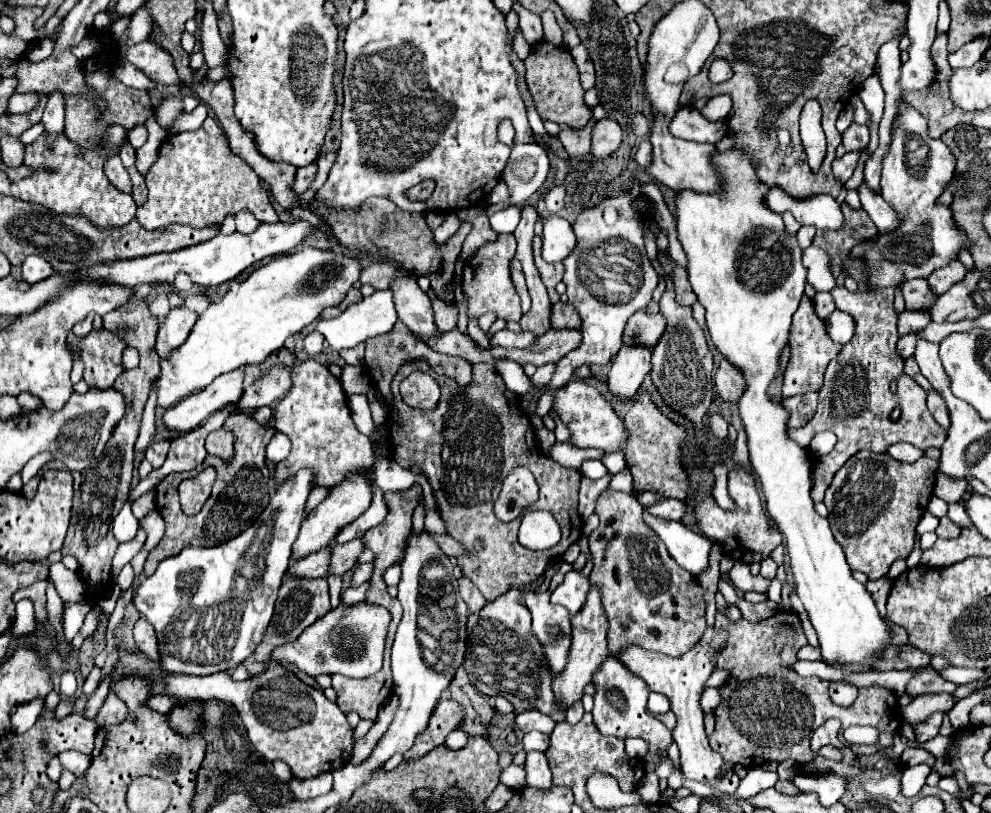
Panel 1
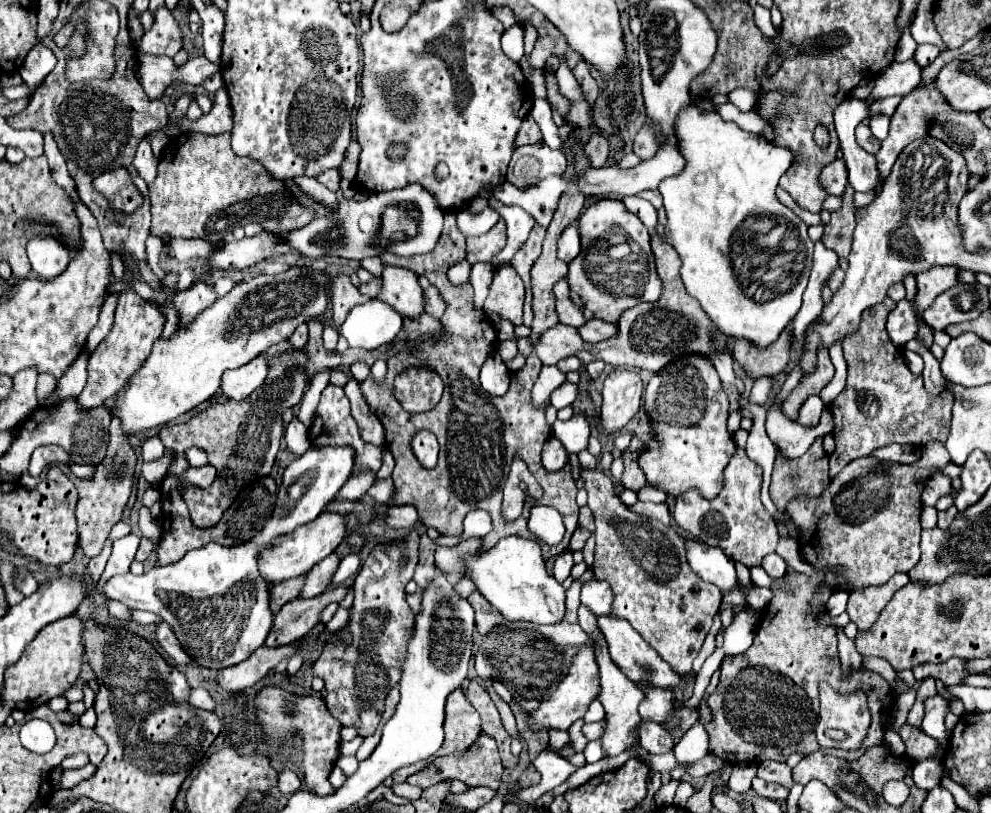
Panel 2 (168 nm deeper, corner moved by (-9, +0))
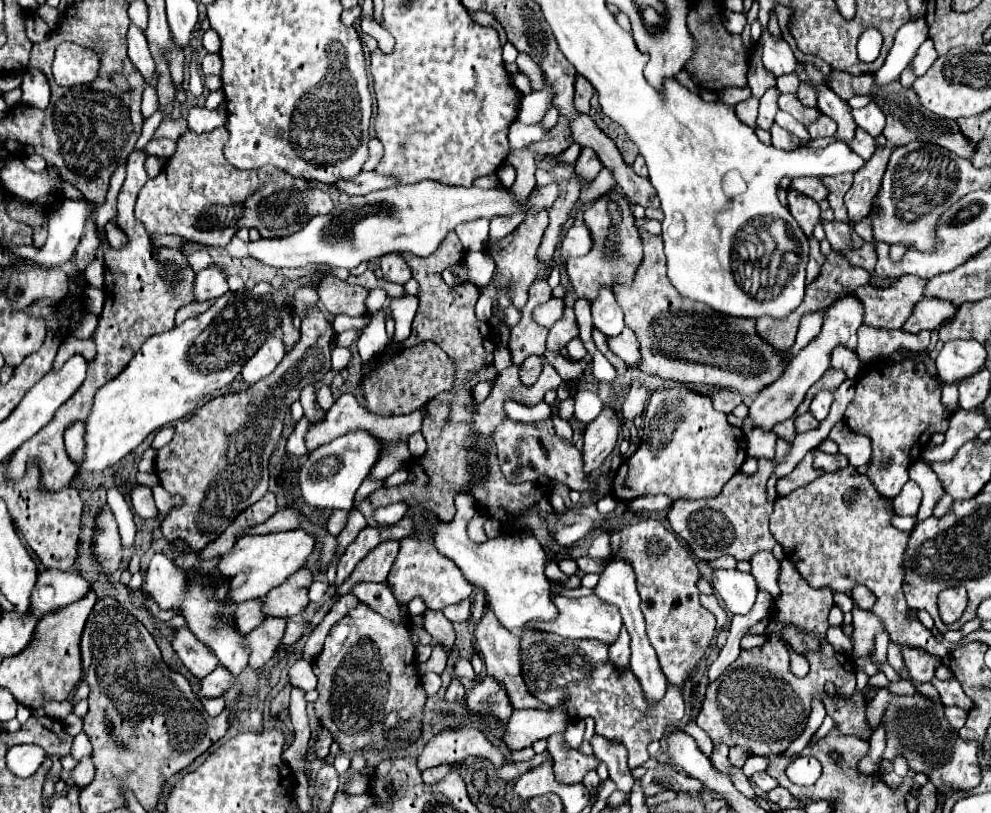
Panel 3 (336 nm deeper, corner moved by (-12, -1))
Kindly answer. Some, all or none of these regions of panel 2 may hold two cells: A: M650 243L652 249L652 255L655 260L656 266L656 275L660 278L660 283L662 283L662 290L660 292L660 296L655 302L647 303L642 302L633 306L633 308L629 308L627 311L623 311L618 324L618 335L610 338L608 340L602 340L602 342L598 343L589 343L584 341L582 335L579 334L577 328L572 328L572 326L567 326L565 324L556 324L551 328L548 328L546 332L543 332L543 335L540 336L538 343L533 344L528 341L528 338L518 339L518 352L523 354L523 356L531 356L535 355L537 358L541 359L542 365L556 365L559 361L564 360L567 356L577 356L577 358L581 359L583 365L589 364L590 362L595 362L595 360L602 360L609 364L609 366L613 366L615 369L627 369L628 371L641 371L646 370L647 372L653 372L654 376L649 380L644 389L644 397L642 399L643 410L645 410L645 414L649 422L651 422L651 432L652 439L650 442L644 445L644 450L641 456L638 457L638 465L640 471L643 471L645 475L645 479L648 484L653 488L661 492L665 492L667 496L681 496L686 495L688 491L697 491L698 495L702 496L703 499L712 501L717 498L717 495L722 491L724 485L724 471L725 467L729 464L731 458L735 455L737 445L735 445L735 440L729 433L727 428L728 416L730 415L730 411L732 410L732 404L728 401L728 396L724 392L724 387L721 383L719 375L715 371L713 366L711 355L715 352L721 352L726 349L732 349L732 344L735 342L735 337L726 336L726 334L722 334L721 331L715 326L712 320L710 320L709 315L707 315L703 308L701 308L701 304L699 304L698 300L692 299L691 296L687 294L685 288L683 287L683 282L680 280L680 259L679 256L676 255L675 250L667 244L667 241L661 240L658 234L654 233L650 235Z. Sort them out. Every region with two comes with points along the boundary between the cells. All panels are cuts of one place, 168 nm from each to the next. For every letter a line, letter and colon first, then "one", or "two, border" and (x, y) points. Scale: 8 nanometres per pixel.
A: two, border (710, 359), (704, 355), (683, 355), (668, 363), (654, 374)

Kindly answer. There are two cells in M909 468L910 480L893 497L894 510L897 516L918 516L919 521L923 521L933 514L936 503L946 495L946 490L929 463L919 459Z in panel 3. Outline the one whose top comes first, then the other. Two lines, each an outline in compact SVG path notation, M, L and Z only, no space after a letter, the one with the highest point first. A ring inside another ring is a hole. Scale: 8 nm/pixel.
M919 459L919 461L911 464L909 468L910 480L915 481L922 489L923 498L917 516L919 521L923 521L923 519L927 519L933 514L936 503L946 495L946 490L944 490L942 481L931 469L929 463L923 463Z
M907 481L900 493L893 497L897 516L917 516L923 498L922 489L915 481Z

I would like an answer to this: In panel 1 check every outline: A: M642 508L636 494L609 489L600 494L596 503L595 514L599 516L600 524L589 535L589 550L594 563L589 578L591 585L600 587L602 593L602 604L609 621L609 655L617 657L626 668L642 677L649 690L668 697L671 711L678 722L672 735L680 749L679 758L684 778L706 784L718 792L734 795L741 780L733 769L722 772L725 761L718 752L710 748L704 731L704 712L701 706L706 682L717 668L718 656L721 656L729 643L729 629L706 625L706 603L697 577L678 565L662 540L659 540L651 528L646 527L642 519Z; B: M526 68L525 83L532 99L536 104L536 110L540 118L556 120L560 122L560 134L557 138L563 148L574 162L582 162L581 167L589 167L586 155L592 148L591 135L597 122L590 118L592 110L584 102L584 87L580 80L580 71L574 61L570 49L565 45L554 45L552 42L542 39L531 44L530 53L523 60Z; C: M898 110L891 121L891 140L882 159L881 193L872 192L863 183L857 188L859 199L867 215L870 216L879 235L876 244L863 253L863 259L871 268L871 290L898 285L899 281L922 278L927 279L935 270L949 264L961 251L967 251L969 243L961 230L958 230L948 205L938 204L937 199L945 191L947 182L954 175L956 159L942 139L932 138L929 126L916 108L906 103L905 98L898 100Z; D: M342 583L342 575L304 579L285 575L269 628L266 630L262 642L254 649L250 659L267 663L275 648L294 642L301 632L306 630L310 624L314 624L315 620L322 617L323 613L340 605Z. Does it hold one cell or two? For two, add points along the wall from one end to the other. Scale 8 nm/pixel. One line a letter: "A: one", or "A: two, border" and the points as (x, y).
A: two, border (707, 626), (702, 635), (682, 655), (672, 656), (638, 646), (627, 646), (616, 656)
B: two, border (590, 118), (583, 127), (576, 130), (565, 123), (560, 125)
C: two, border (881, 193), (899, 215), (901, 223), (896, 231), (879, 233)
D: two, border (327, 577), (329, 593), (331, 608)

